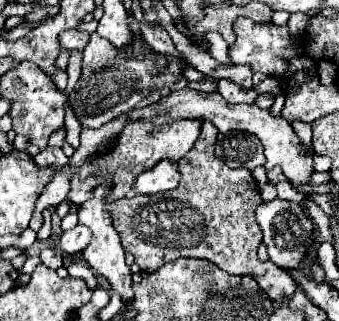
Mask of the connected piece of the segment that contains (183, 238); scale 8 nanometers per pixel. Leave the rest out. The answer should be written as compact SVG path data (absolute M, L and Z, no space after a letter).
M204 122L194 148L176 162L182 168L178 188L160 192L158 196L134 196L106 204L122 246L136 258L142 272L154 272L182 256L206 258L228 274L252 276L272 300L278 300L282 294L292 296L296 282L290 270L278 268L270 260L260 262L256 256L258 244L262 242L262 230L254 216L256 206L262 204L258 184L250 170L228 168L216 158L216 136L218 130L210 122Z

